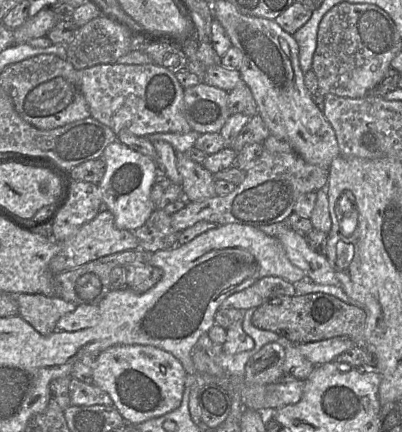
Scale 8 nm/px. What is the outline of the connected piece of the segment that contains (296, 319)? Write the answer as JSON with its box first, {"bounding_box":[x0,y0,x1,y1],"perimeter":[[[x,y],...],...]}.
{"bounding_box":[251,292,370,353],"perimeter":[[[317,292],[307,295],[279,295],[268,298],[256,308],[251,321],[255,327],[274,332],[294,344],[345,336],[354,342],[355,347],[370,353],[364,335],[365,311],[354,304],[347,304],[329,294]]]}

